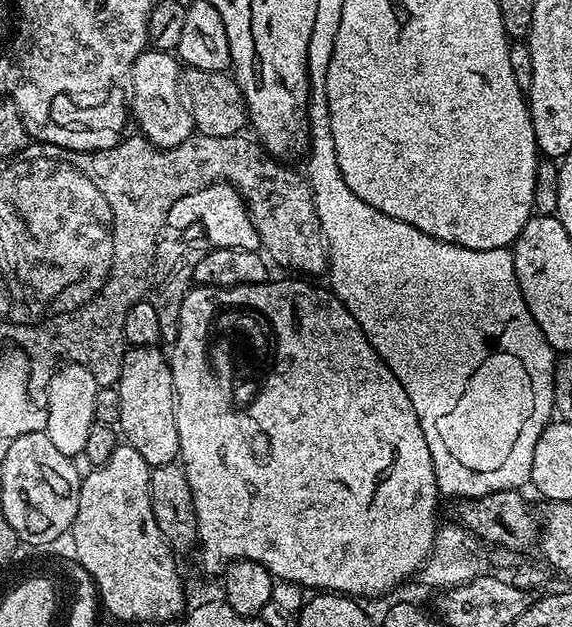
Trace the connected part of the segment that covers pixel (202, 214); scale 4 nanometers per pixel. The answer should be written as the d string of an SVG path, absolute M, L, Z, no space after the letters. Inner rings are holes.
M217 182L202 190L194 190L194 194L186 194L186 198L178 198L178 202L170 206L169 229L192 228L195 224L204 227L204 236L212 248L241 248L251 252L260 248L260 235L254 230L252 213L240 191L230 183Z

